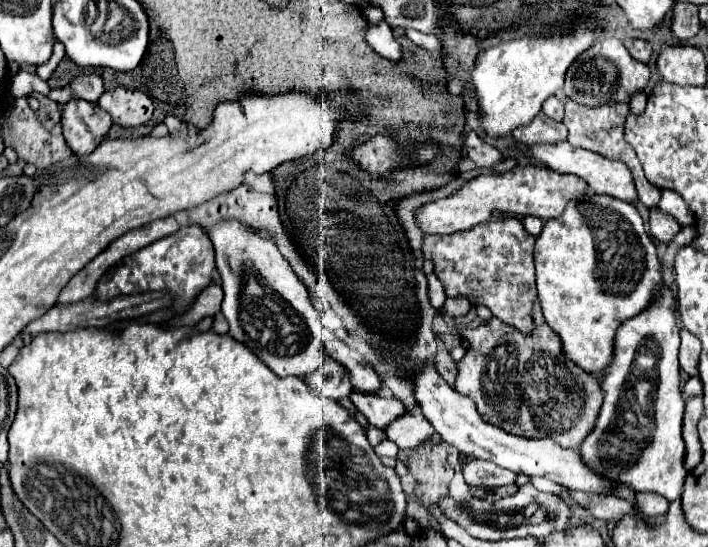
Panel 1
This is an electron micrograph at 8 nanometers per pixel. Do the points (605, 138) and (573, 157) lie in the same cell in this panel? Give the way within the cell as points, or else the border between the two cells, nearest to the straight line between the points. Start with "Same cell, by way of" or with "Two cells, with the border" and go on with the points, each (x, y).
Two cells, with the border (568, 141), (572, 147), (584, 148), (585, 150), (601, 154), (605, 158), (624, 162), (633, 175), (639, 201)

